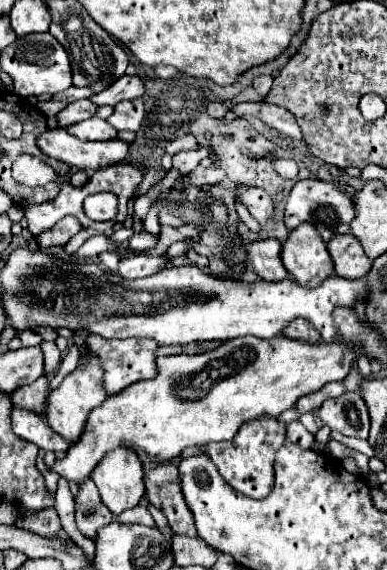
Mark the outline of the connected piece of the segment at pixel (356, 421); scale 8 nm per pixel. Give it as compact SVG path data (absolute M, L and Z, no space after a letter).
M344 392L340 398L326 400L320 406L320 420L344 436L368 438L370 416L360 392Z

